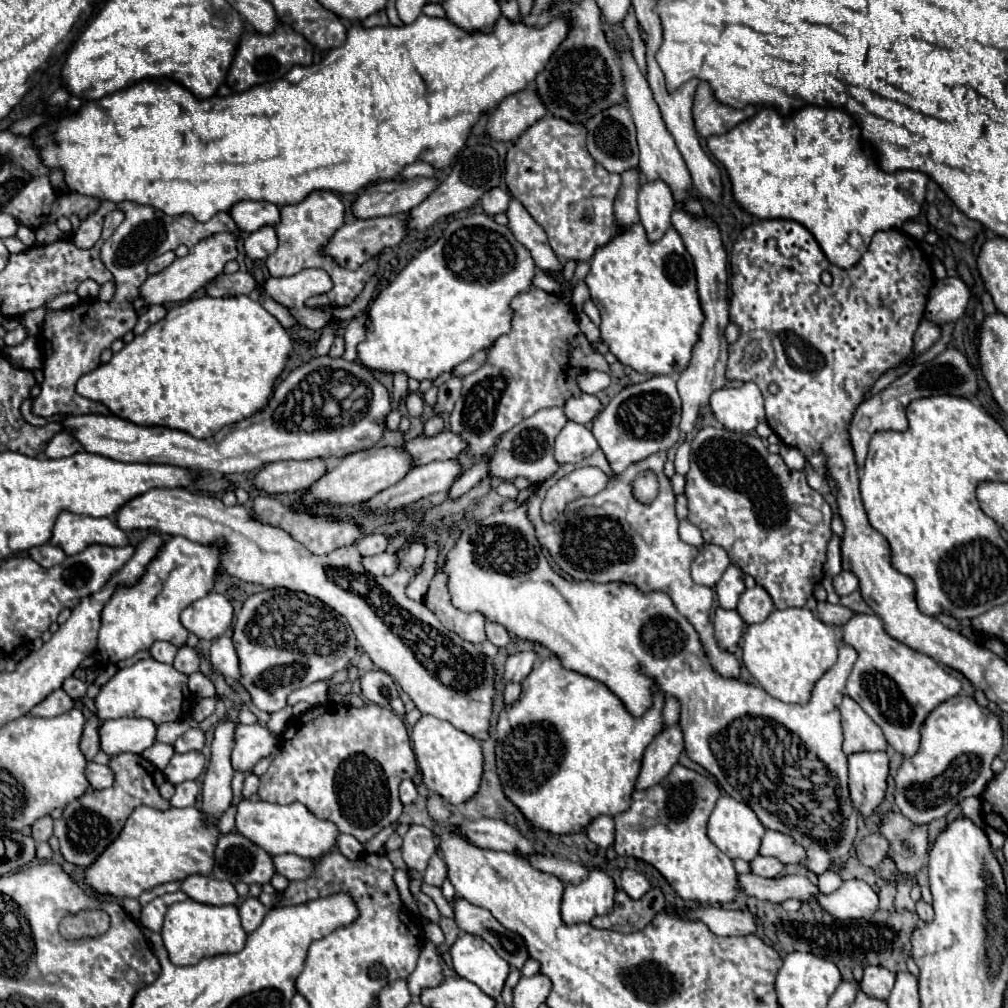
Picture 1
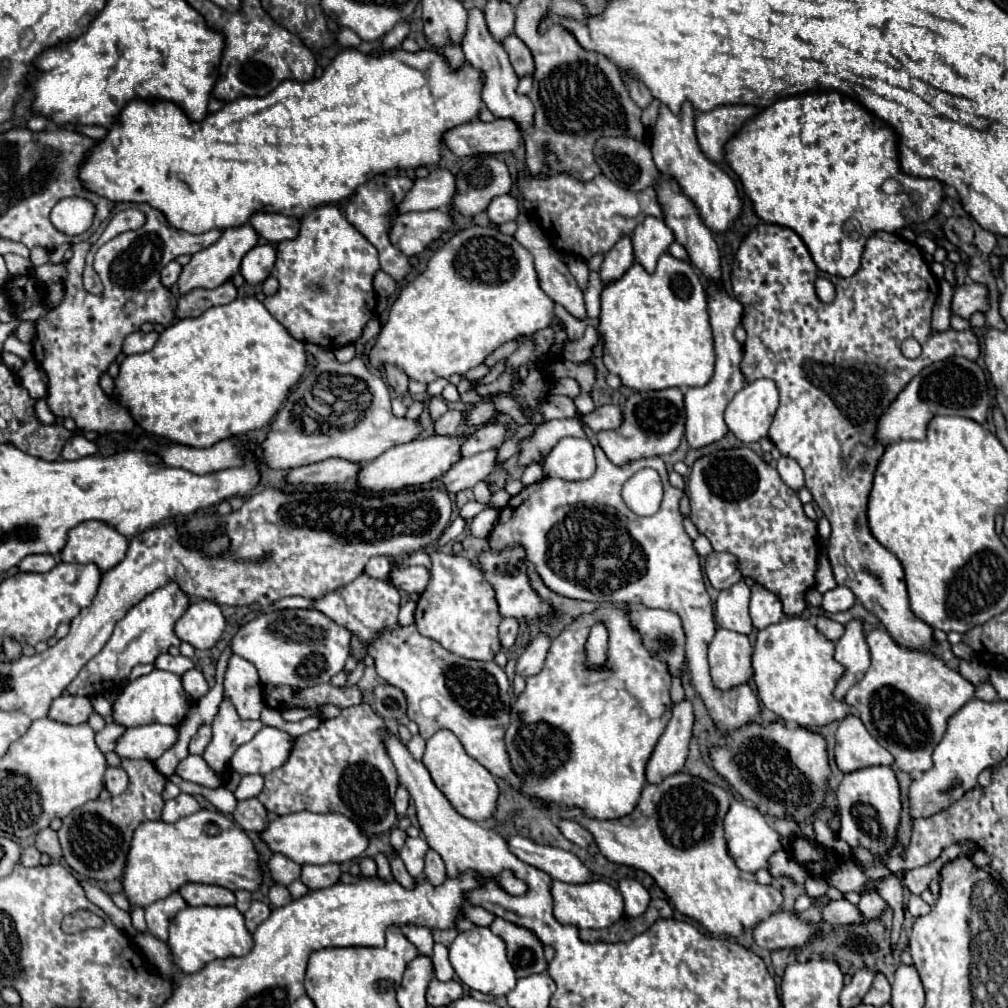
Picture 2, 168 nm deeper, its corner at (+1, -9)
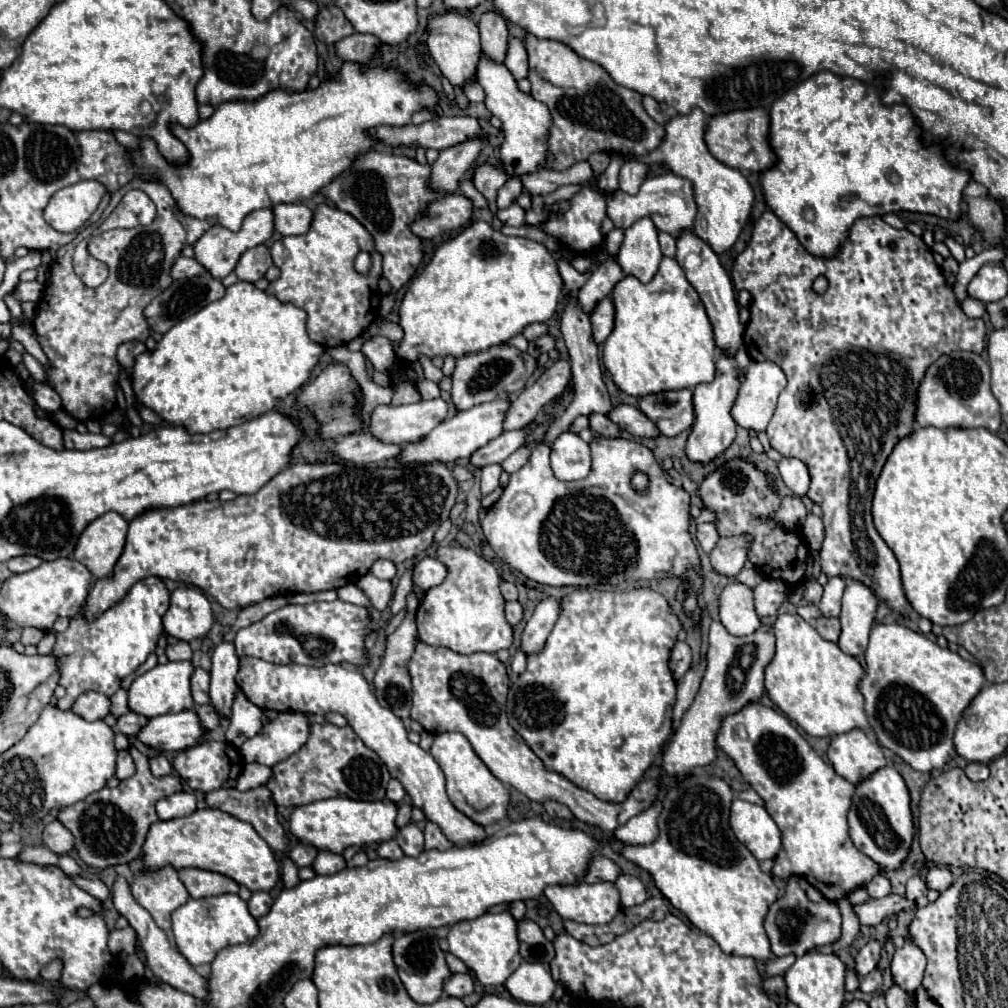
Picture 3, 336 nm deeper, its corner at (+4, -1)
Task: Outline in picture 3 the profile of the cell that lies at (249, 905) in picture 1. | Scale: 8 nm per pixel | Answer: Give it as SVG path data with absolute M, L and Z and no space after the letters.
M252 892L252 898L248 900L248 910L254 918L260 918L266 914L272 906L272 896L268 892Z

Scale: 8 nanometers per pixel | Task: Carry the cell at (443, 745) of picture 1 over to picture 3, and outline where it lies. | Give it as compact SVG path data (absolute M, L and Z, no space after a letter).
M460 732L436 734L432 748L430 748L430 754L440 764L442 772L446 776L446 790L448 790L450 802L462 814L466 814L470 820L474 820L480 826L488 826L496 820L506 818L506 806L508 806L510 794L504 788L504 784L476 756L476 752L472 750L472 746L464 734L460 734Z

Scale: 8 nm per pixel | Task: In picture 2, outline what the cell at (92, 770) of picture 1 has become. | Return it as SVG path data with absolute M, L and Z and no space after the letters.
M119 766L119 768L107 768L107 772L105 772L105 782L107 782L109 794L111 794L111 796L117 796L117 794L121 794L121 792L127 788L129 778L127 778L125 770Z

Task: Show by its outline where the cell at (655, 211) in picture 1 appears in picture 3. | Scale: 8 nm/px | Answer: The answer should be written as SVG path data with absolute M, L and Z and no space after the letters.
M644 216L624 232L624 242L618 252L618 264L626 274L634 274L640 282L650 282L656 274L662 252L658 246L658 230L654 222Z

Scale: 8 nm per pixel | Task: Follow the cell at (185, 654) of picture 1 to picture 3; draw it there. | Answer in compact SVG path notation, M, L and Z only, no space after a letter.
M194 668L192 678L190 678L190 686L192 686L192 696L196 704L208 704L208 684L210 684L210 676L208 672L204 672L202 668Z

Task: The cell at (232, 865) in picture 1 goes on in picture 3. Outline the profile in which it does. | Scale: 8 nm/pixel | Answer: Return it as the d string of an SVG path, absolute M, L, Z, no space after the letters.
M298 844L298 846L294 846L294 848L288 852L290 860L292 860L298 868L310 866L312 860L316 858L316 854L318 854L318 850L314 850L312 846L304 846L304 844Z

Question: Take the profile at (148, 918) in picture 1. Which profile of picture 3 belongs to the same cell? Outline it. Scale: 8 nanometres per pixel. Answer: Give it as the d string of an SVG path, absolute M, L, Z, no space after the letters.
M166 866L166 868L158 870L158 872L140 870L140 874L136 876L136 880L134 880L134 884L132 884L132 896L134 896L134 900L136 900L142 908L146 908L146 910L152 914L154 922L156 922L164 932L168 932L168 936L170 936L170 914L190 898L186 886L180 882L178 872L176 872L172 866Z

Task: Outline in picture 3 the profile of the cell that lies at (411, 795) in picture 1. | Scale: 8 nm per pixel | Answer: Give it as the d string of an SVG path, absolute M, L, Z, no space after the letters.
M390 780L388 784L388 790L386 790L386 798L394 804L402 804L402 800L406 798L406 792L402 788L402 784L398 780Z

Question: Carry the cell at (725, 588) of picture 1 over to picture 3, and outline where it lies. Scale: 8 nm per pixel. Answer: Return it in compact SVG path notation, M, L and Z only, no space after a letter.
M730 582L720 592L718 600L720 622L734 636L748 636L760 628L760 618L754 612L752 588L742 582Z

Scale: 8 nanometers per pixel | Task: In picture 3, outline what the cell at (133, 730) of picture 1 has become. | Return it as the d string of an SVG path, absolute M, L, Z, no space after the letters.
M184 710L178 714L162 714L150 718L148 724L136 734L140 742L152 746L160 752L184 750L194 746L194 742L204 734L194 710Z

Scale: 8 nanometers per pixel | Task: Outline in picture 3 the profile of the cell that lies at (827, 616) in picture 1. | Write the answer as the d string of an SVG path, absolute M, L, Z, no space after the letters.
M820 616L820 618L816 620L816 630L818 630L818 634L820 634L822 638L836 642L836 640L838 640L838 634L840 634L840 622L838 622L838 618Z

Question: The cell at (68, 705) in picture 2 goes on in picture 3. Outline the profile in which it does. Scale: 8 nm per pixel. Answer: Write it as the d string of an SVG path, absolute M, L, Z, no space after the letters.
M84 692L76 698L70 708L74 714L82 716L84 720L100 720L110 712L110 700L106 694L98 692Z

